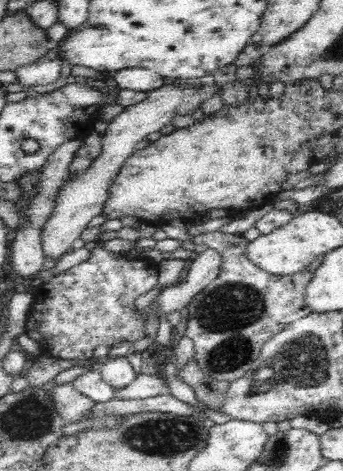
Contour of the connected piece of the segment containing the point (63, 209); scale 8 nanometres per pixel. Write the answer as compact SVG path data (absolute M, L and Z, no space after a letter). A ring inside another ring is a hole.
M164 85L149 92L144 102L126 107L124 111L112 118L105 132L100 134L98 152L91 158L87 167L71 173L60 188L54 215L42 232L45 257L57 261L72 250L73 242L80 238L80 233L88 227L90 220L104 212L105 203L111 198L122 167L136 152L137 142L144 139L150 132L158 131L162 126L170 124L170 120L178 114L192 113L198 104L202 104L210 94L214 94L216 87L213 85L196 90L188 85Z

